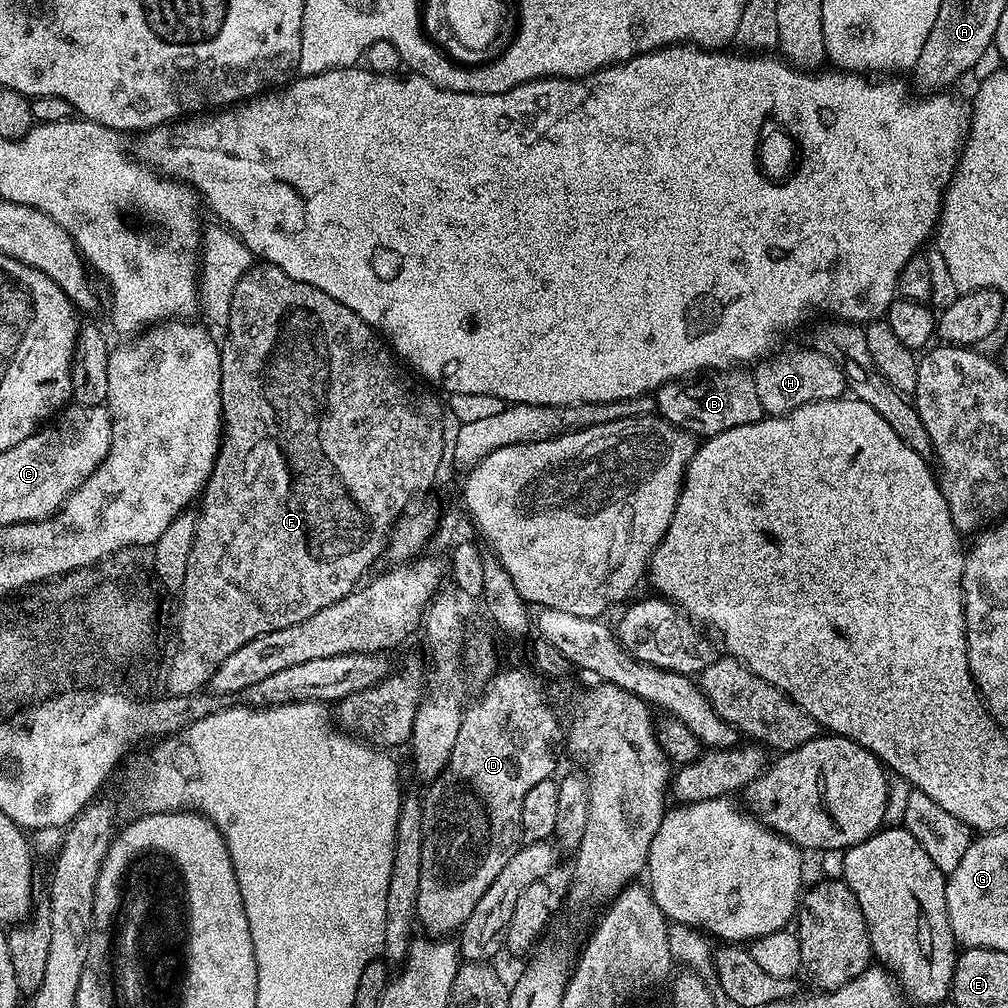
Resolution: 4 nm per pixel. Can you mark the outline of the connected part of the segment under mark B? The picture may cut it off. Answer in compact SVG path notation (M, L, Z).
M716 370L703 378L672 380L669 384L664 384L656 389L654 399L656 399L655 411L659 415L670 421L674 426L681 428L682 431L689 432L690 435L697 438L717 436L726 430L734 430L734 426L753 424L765 419L766 416L762 410L762 402L758 402L753 373L748 370Z

